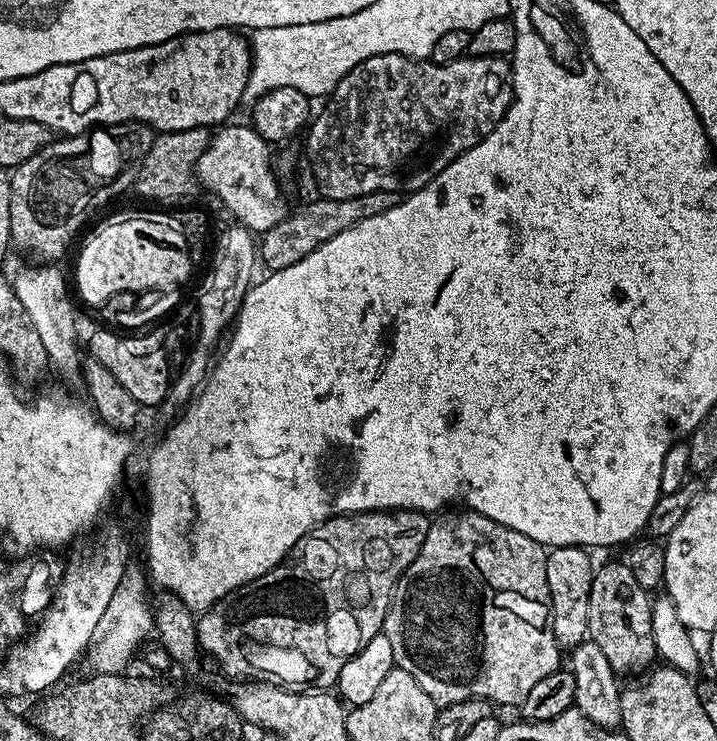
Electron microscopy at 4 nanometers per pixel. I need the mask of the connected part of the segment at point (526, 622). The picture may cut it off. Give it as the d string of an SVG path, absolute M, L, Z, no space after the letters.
M448 510L437 515L429 523L426 542L422 542L420 553L400 575L400 581L392 591L392 604L384 619L382 635L390 638L390 647L394 649L396 659L395 667L412 675L414 682L418 682L418 686L422 686L422 690L426 690L426 694L430 694L430 698L440 706L467 700L487 700L496 706L499 704L519 706L537 682L542 682L546 674L557 672L562 664L562 650L552 633L552 607L548 604L550 594L546 586L547 557L545 545L534 542L534 538L526 538L526 534L518 534L518 530L510 530L510 526L502 526L502 522L494 522L494 518L486 518L471 510Z

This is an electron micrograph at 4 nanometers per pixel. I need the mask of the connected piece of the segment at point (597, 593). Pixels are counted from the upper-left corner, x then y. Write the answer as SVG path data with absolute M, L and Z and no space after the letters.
M612 560L595 569L590 582L590 606L586 610L588 619L587 639L593 640L606 654L606 662L617 674L632 672L635 668L648 670L657 659L654 638L651 636L650 592L643 589L634 579L627 562L620 564Z

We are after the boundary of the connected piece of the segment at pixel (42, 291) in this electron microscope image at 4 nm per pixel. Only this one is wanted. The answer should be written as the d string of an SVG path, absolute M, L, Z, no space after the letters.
M44 262L40 268L24 268L17 276L11 277L12 289L18 294L18 302L26 306L26 314L30 314L30 322L42 337L42 347L48 355L48 363L57 368L64 376L79 377L82 372L82 336L76 333L76 308L68 297L70 284L64 281L62 273L51 263Z

